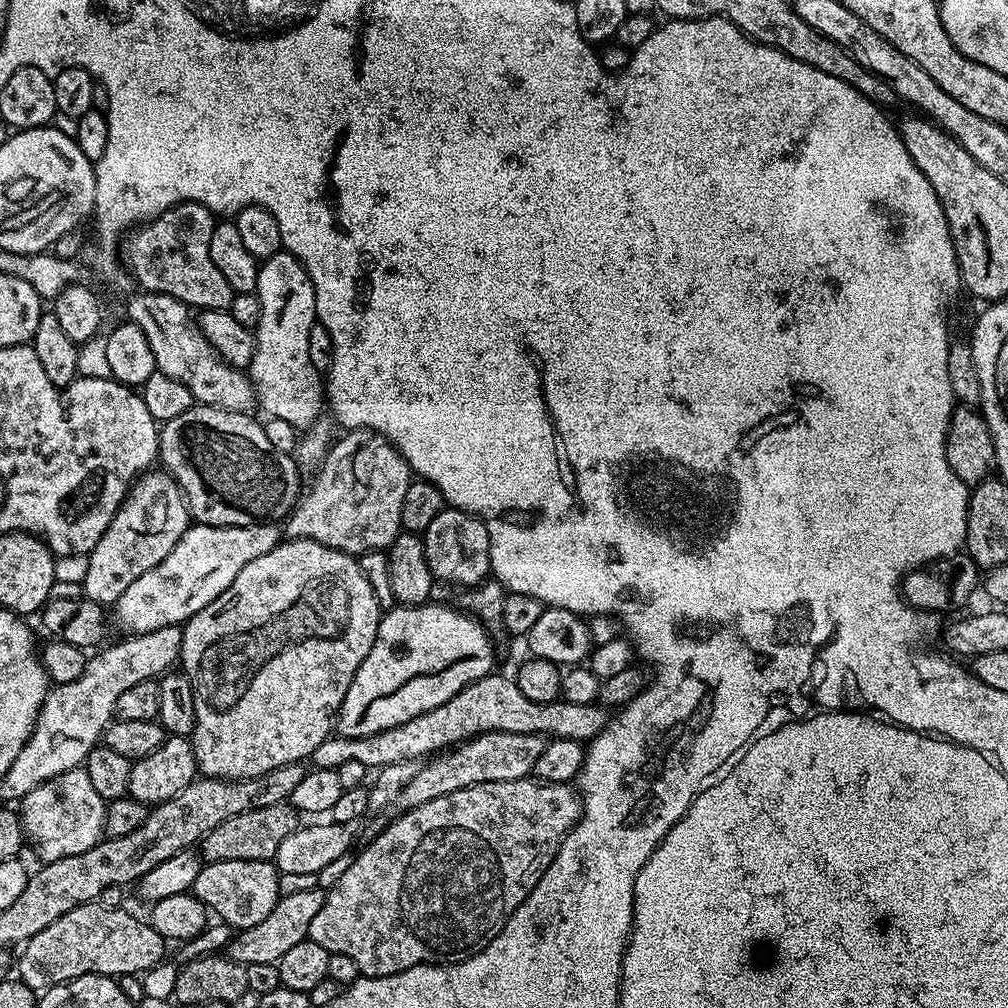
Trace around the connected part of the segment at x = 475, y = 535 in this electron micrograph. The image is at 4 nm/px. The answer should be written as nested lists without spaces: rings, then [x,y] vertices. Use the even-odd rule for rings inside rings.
[[[444,507],[422,533],[426,562],[437,581],[462,588],[472,588],[489,579],[492,571],[490,562],[490,538],[479,516],[471,516],[461,508]]]

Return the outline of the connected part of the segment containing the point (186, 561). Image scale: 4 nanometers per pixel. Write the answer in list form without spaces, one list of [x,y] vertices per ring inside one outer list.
[[[250,522],[245,528],[215,528],[193,523],[178,538],[174,550],[158,566],[146,570],[116,600],[116,620],[125,628],[125,633],[138,636],[150,630],[162,630],[162,626],[183,625],[198,610],[214,602],[238,578],[238,570],[246,562],[262,558],[262,554],[274,550],[281,540],[282,528],[276,522]]]

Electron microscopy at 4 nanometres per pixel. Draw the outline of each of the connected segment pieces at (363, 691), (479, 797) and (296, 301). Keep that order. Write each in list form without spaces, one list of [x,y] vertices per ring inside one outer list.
[[[429,602],[387,609],[381,615],[370,654],[366,654],[362,666],[358,666],[358,674],[354,674],[354,682],[350,682],[350,690],[346,690],[346,698],[336,714],[335,731],[341,736],[362,738],[390,730],[394,726],[402,726],[410,722],[410,718],[418,718],[418,714],[426,714],[426,710],[442,706],[454,698],[454,694],[493,671],[496,652],[492,647],[494,641],[487,628],[459,607],[443,602]]]
[[[525,778],[506,782],[482,782],[454,794],[442,794],[434,802],[426,802],[417,808],[409,808],[399,813],[400,817],[389,828],[384,828],[360,853],[355,853],[350,862],[350,870],[333,888],[327,889],[322,910],[310,922],[308,939],[318,942],[322,950],[330,954],[346,954],[358,965],[361,976],[389,976],[402,970],[410,970],[419,964],[457,964],[478,954],[506,926],[514,910],[538,886],[544,871],[551,866],[566,834],[580,821],[584,812],[584,801],[572,784],[546,784],[543,780]]]
[[[281,251],[260,264],[260,273],[255,290],[258,302],[262,302],[262,318],[258,318],[254,329],[256,349],[252,363],[246,372],[256,392],[256,404],[264,407],[269,417],[290,422],[297,430],[311,429],[321,419],[320,407],[326,404],[326,388],[322,383],[322,373],[310,362],[310,330],[317,324],[316,299],[310,274],[289,252]]]

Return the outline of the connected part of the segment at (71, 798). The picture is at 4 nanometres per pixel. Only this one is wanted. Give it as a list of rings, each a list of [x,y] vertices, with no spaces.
[[[83,766],[74,770],[66,770],[54,778],[50,778],[42,786],[30,790],[24,799],[19,801],[18,815],[24,826],[24,838],[27,847],[36,851],[37,861],[49,864],[58,858],[70,858],[70,854],[82,854],[99,844],[104,836],[104,813],[106,801],[94,790],[90,782],[90,774]]]

